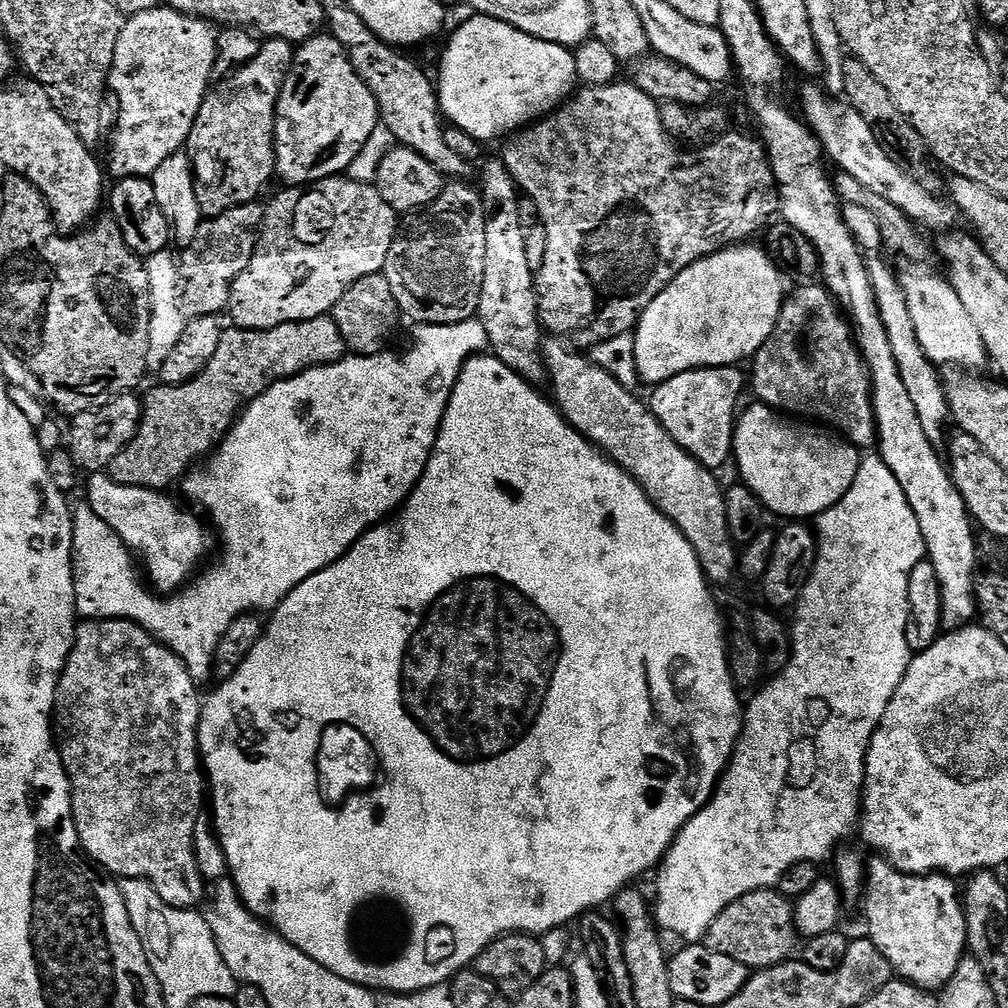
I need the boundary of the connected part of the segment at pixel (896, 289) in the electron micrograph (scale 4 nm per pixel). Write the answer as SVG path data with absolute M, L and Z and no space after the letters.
M872 258L868 260L868 273L870 282L874 286L874 294L878 302L878 310L882 314L882 322L886 326L886 334L890 338L890 350L894 350L894 362L898 362L898 374L902 374L902 383L906 386L907 393L910 394L910 402L914 402L914 410L918 410L918 419L922 422L922 430L926 432L926 438L935 446L945 443L946 431L944 427L950 424L950 413L948 411L948 393L945 381L940 381L937 365L933 364L932 359L922 350L918 342L918 334L914 330L914 321L910 318L910 308L906 306L904 290L900 287L900 281L896 274L883 264L882 261Z

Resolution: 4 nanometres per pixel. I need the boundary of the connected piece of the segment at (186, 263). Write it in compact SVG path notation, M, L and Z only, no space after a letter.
M253 202L243 204L242 206L234 206L230 210L205 219L203 223L201 223L194 242L187 245L187 247L181 251L184 253L179 253L178 256L180 302L184 309L185 317L218 316L227 309L230 290L234 286L238 274L242 274L242 270L246 270L246 266L250 262L250 258L256 249L256 241L260 239L260 230L264 227L265 211L266 208L263 203Z

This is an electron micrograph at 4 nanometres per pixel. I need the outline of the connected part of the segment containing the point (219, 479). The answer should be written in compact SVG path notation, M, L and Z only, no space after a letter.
M478 318L463 320L457 324L422 324L415 330L417 332L416 337L412 340L412 345L409 346L408 352L402 353L401 356L395 356L391 350L382 351L376 356L348 354L344 359L335 360L332 364L321 364L315 368L308 368L305 372L299 372L297 376L292 376L289 380L279 380L277 384L272 384L265 390L257 400L248 403L248 407L237 416L236 422L227 436L220 441L215 452L211 453L210 459L207 461L208 469L204 469L204 466L197 467L195 470L189 471L182 481L185 494L190 499L197 500L212 515L212 520L216 523L217 530L220 531L220 540L224 543L224 553L221 554L220 561L213 568L205 567L191 583L180 588L175 594L165 598L145 583L133 553L122 542L122 538L118 538L118 534L113 532L112 527L106 522L102 522L102 518L98 518L98 514L94 514L92 508L84 506L80 511L79 509L73 511L72 573L74 574L77 617L85 620L129 620L134 622L145 628L149 636L154 637L157 642L165 644L178 658L182 658L190 678L194 678L197 682L211 681L219 642L237 618L248 613L263 614L264 611L267 613L269 610L275 610L289 592L293 592L302 582L306 582L306 578L318 574L324 568L329 568L334 561L344 557L364 537L366 532L375 528L385 518L391 517L408 499L408 495L416 489L416 484L422 478L430 454L436 445L436 439L440 433L440 423L446 414L446 406L450 402L454 386L460 381L460 371L464 369L464 363L469 358L483 353L489 347L489 342L486 326L482 326L482 322Z

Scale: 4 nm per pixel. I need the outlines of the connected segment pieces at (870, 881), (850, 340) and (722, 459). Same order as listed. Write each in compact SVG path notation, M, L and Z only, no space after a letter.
M876 854L866 864L864 878L864 920L868 923L867 939L878 946L882 958L890 962L893 973L899 979L923 988L926 992L939 993L954 978L961 960L965 959L968 946L968 931L962 903L962 892L953 877L943 874L931 876L912 876L908 872L899 872L891 862Z
M816 282L805 284L808 284L805 288L787 293L770 338L766 338L756 355L751 357L751 391L759 403L769 404L781 414L807 418L821 425L829 424L824 426L829 429L837 428L832 430L839 433L848 443L855 444L861 450L868 450L871 444L873 447L877 443L876 419L872 413L872 385L868 378L868 367L864 365L860 347L856 344L854 329L827 288Z
M736 366L727 368L696 368L692 372L683 372L666 382L655 385L651 389L652 400L650 407L652 413L662 422L664 429L698 462L713 470L720 470L724 463L729 463L733 455L732 437L738 417L735 414L735 402L738 396L746 390L746 376L740 373L741 369Z

